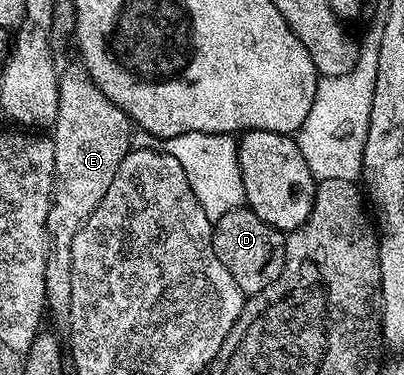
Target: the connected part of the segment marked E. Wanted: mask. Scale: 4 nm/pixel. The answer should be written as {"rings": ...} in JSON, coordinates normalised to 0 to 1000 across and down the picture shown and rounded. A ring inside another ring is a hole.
{"rings":[[[200,173],[153,187],[144,211],[146,293],[131,333],[134,507],[124,520],[114,589],[114,824],[139,856],[171,861],[178,832],[178,640],[218,576],[248,544],[267,491],[327,397],[319,347],[327,328],[312,301],[213,200]]]}

